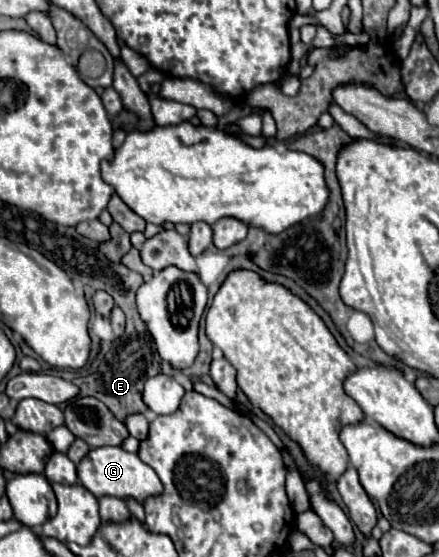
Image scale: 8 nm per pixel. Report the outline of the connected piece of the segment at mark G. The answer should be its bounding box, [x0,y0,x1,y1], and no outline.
[77,447,163,503]

